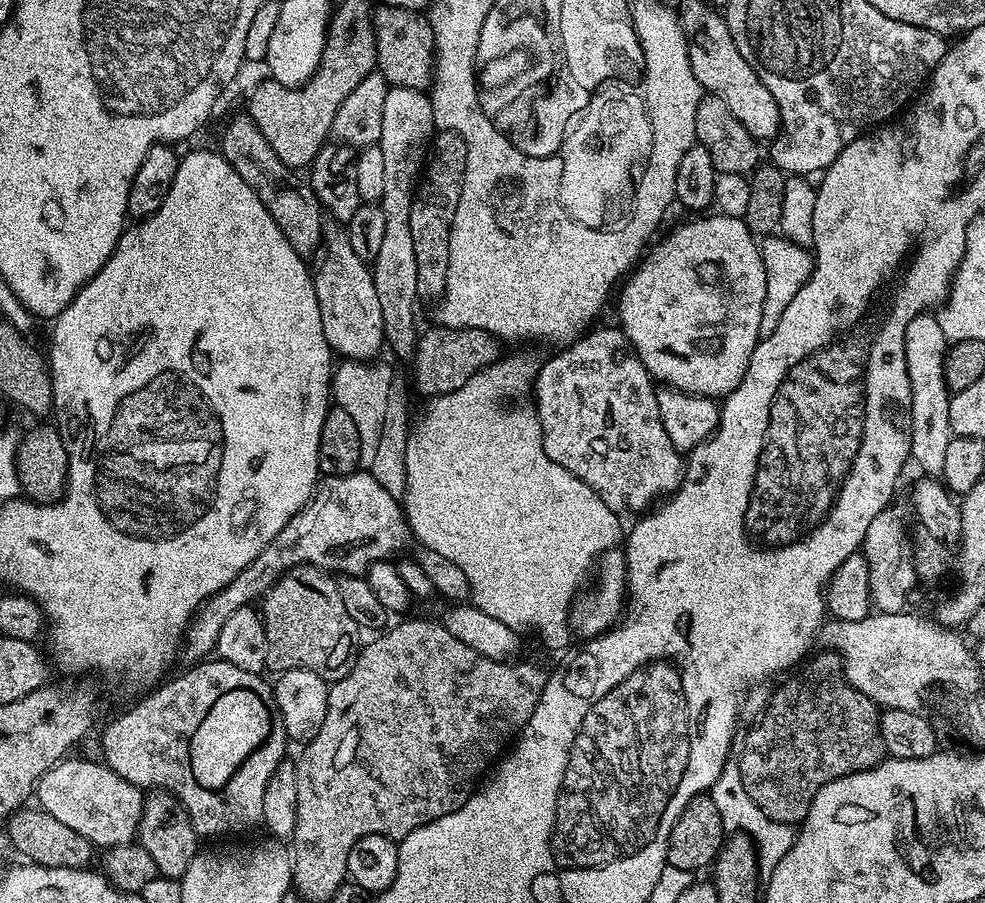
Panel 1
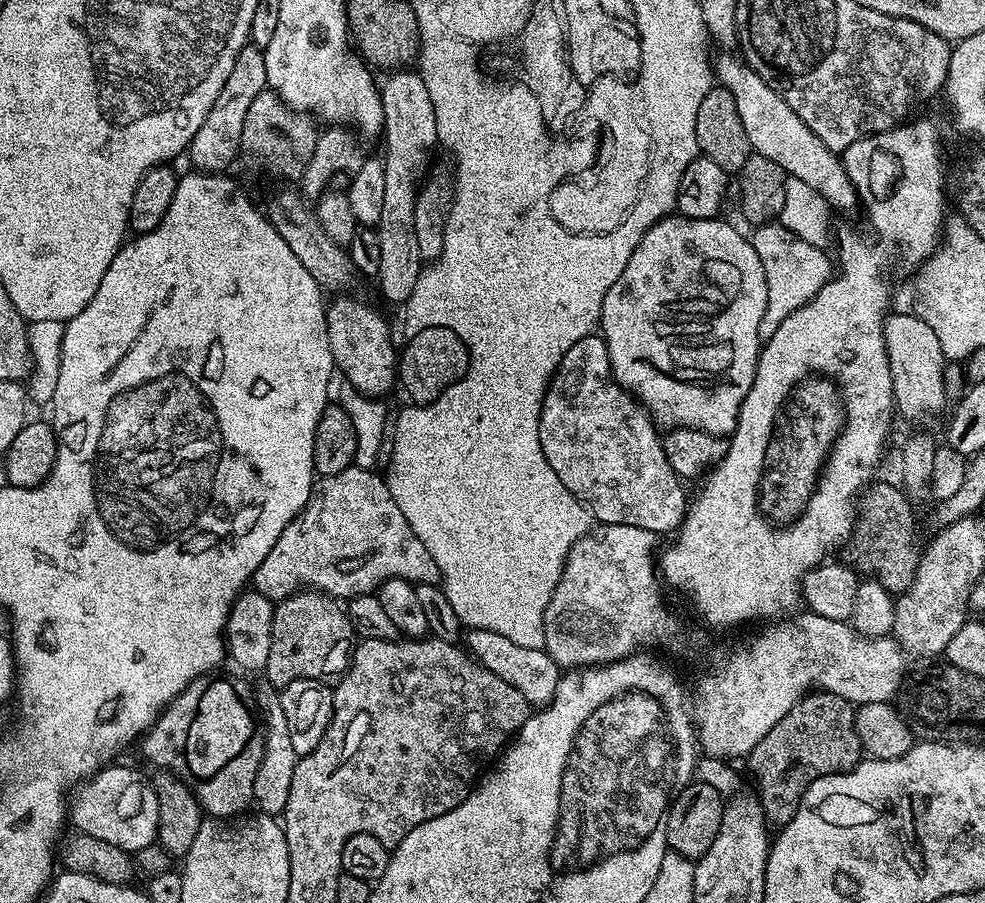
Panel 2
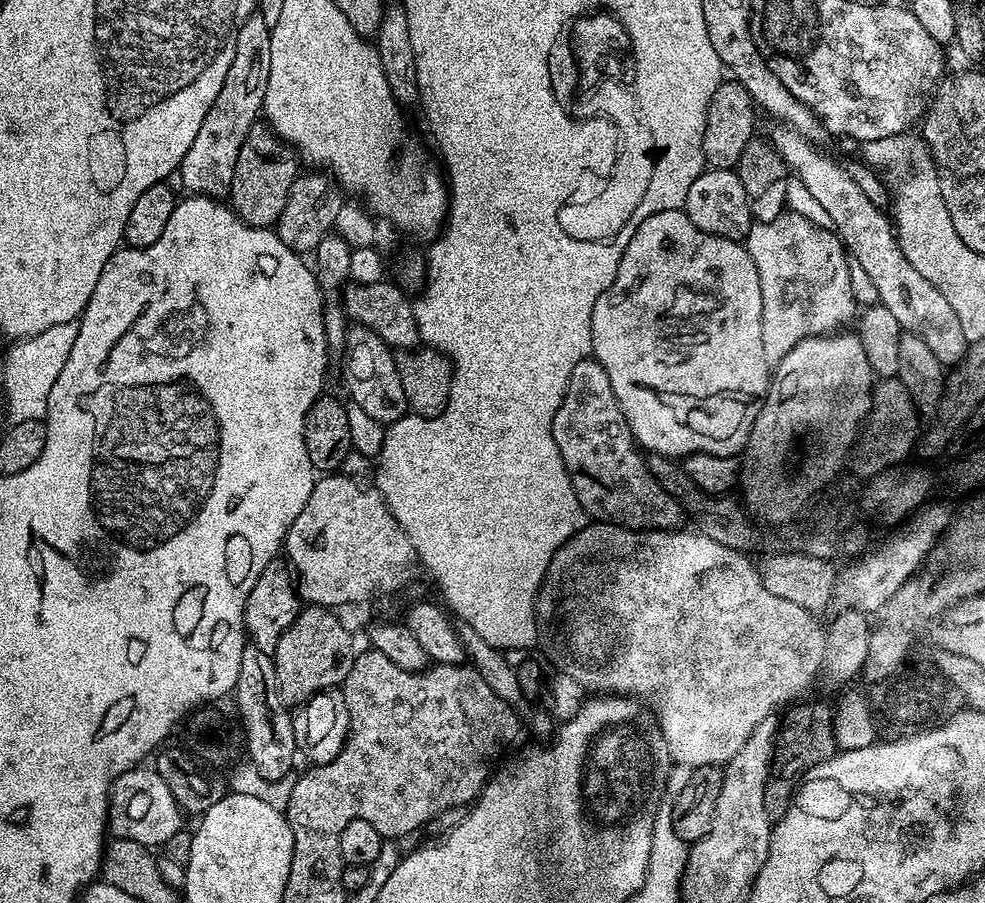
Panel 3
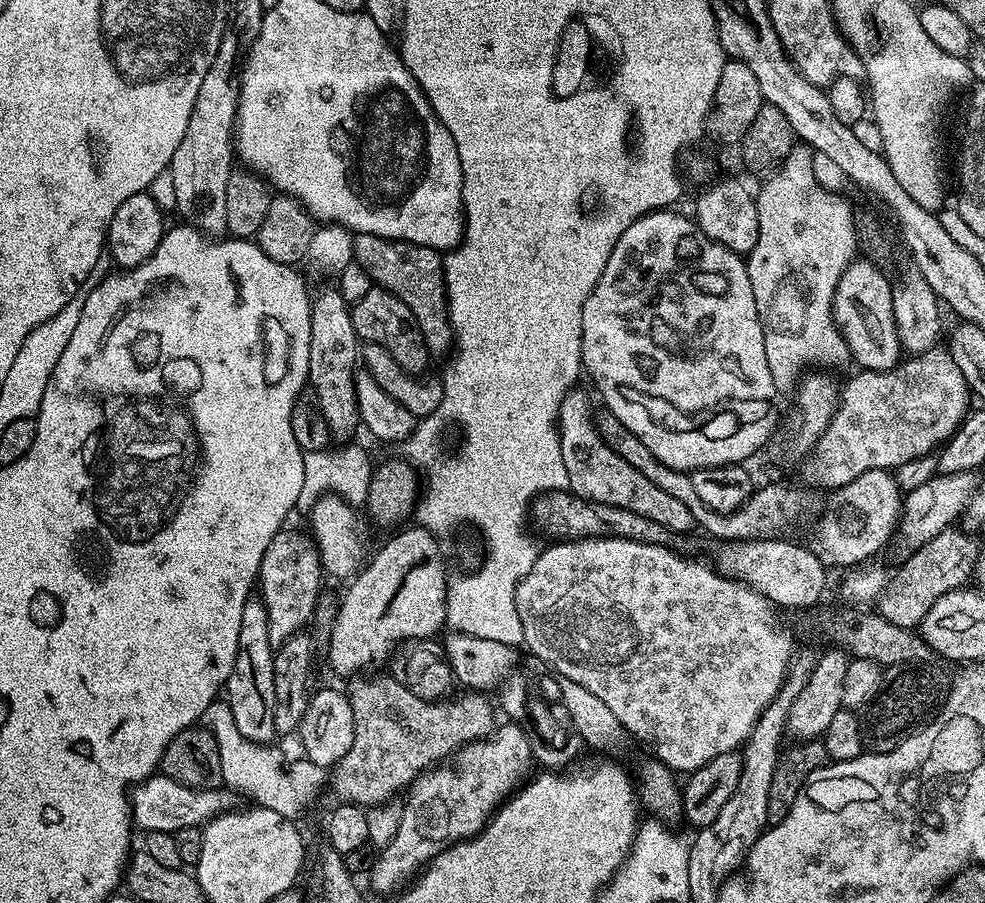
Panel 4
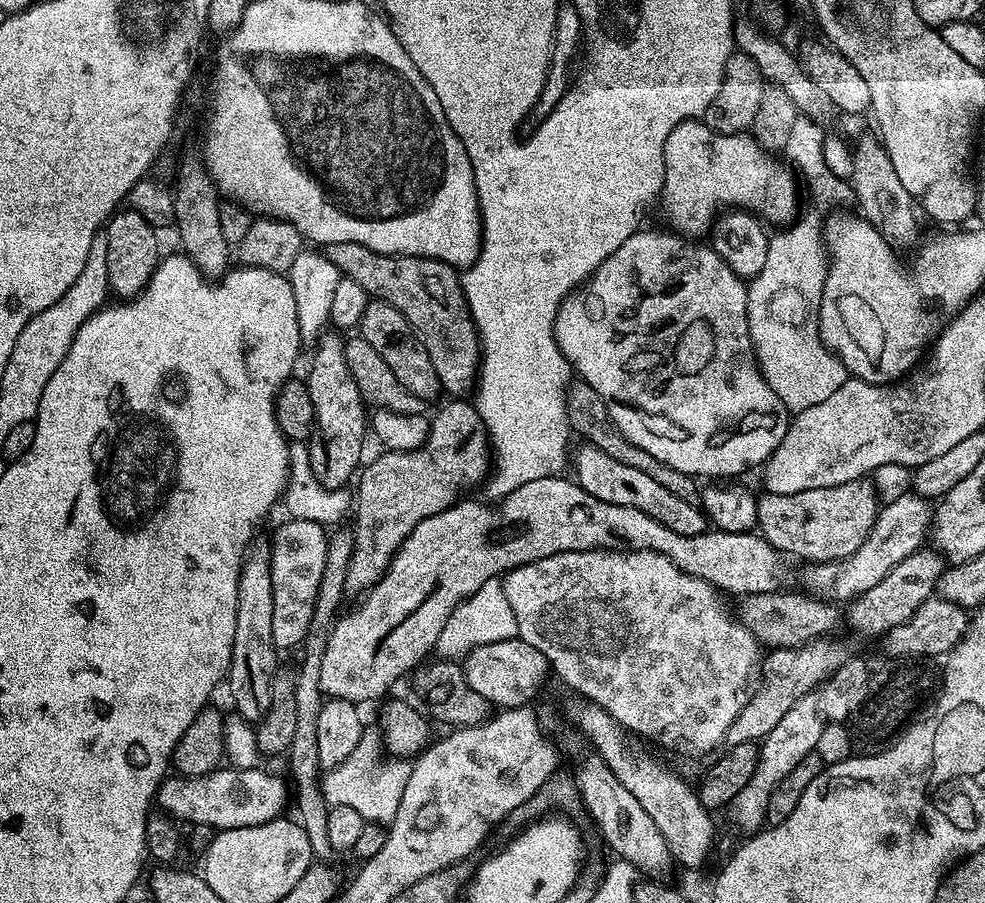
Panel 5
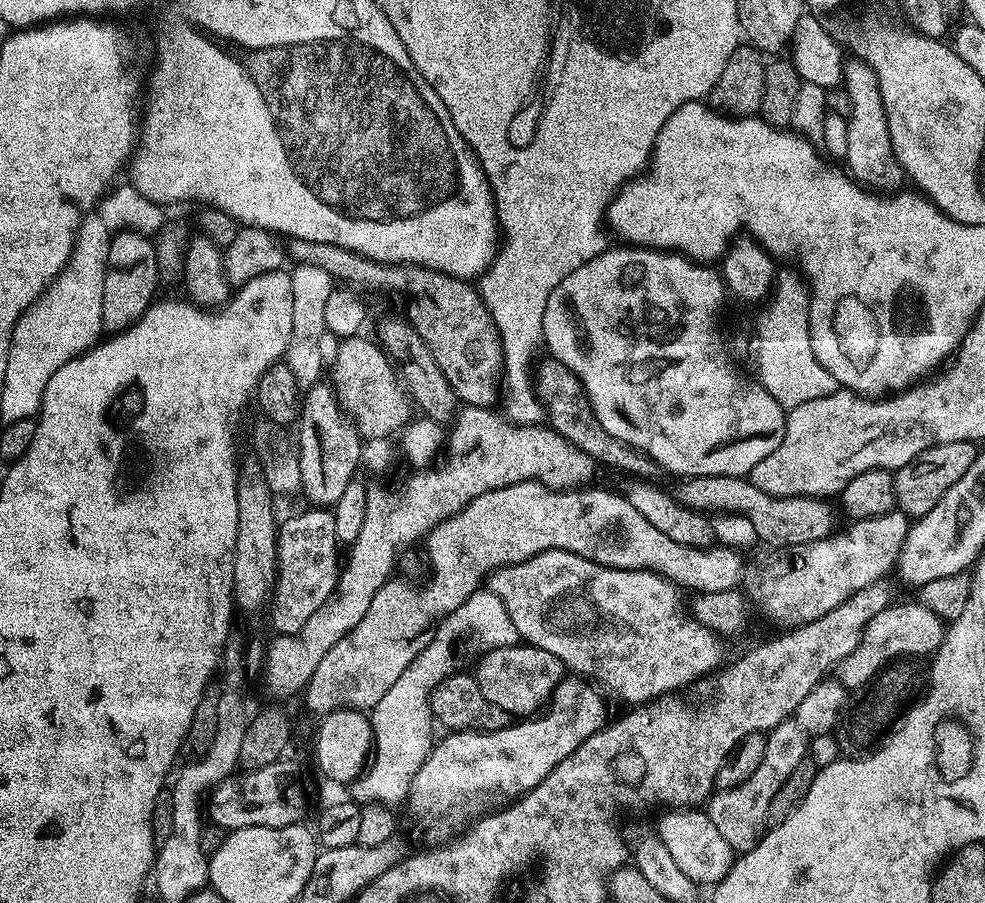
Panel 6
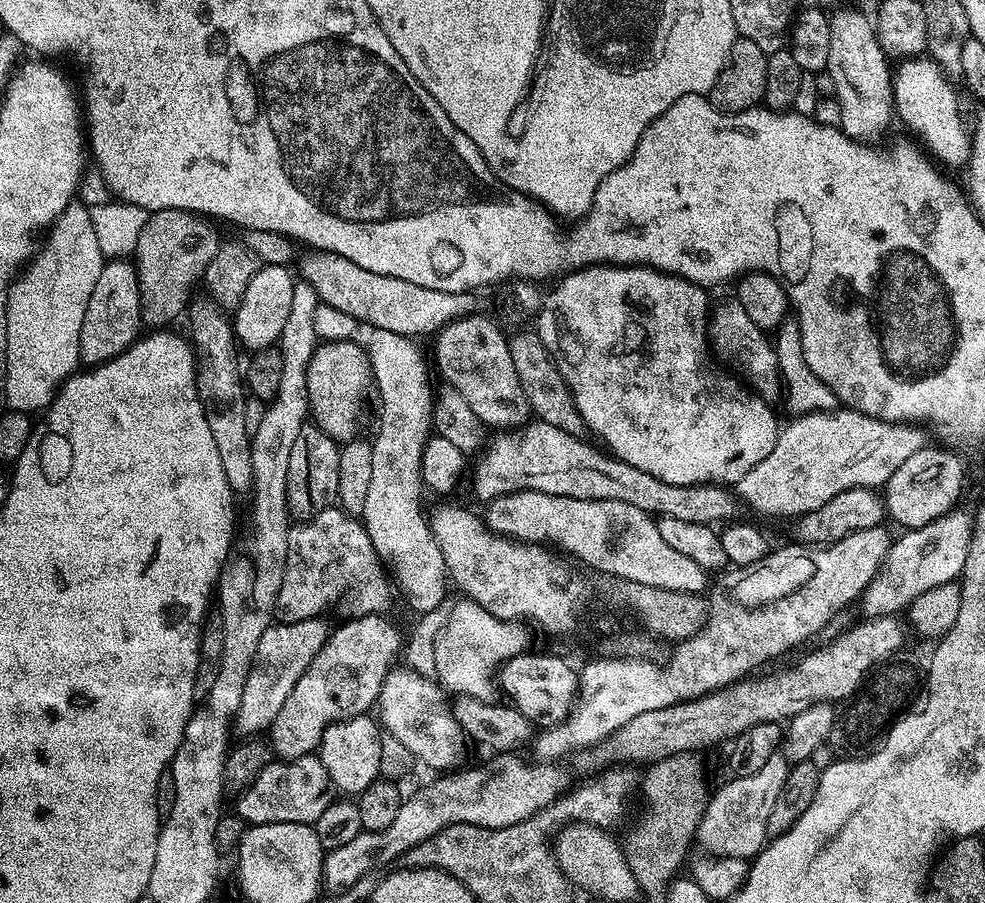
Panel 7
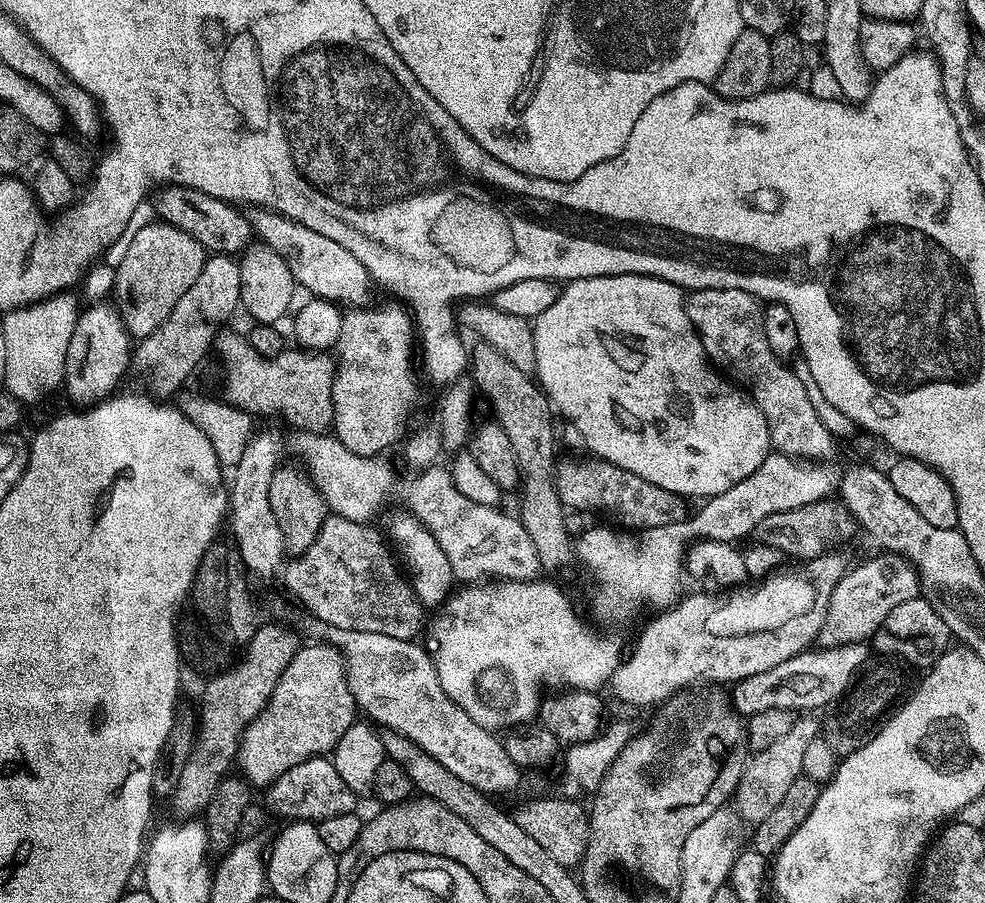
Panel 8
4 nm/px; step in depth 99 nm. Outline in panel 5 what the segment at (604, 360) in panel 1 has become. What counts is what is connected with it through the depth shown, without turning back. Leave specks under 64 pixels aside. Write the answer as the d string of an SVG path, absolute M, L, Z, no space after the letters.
M581 443L579 447L577 452L575 449L570 464L571 467L572 464L576 467L575 483L579 484L582 490L586 490L586 494L602 502L610 502L614 506L630 506L634 510L642 510L642 514L650 514L650 518L662 522L662 526L667 526L678 534L693 536L709 531L710 521L697 505L682 502L682 498L670 494L670 490L665 490L659 482L654 482L654 478L642 474L642 470L622 466L622 462L610 458L610 454L602 454L602 450L592 444Z

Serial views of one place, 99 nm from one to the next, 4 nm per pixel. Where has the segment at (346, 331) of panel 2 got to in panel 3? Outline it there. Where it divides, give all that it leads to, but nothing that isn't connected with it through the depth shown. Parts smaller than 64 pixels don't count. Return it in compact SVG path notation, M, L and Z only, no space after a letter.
M357 324L351 325L347 332L342 358L346 360L342 376L351 403L360 406L364 413L383 426L392 424L407 415L408 399L405 397L405 391L402 390L395 353L378 335L369 328Z

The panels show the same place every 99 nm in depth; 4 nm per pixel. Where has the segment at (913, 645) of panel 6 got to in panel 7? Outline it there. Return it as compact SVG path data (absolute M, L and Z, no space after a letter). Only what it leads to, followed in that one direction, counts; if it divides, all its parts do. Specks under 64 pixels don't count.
M874 616L861 621L849 632L842 633L837 640L806 653L797 664L792 664L781 672L772 672L769 676L756 674L738 680L735 684L719 688L720 696L708 692L708 700L698 697L700 704L681 700L684 708L666 706L662 710L646 710L630 718L630 722L587 749L589 770L592 774L600 774L613 766L626 766L622 764L646 766L664 760L667 756L696 754L699 748L712 748L723 740L735 740L750 730L750 726L754 726L752 720L760 723L787 722L815 704L832 704L844 700L854 694L856 687L864 681L864 676L873 666L895 657L904 640L904 632L900 629L896 616Z

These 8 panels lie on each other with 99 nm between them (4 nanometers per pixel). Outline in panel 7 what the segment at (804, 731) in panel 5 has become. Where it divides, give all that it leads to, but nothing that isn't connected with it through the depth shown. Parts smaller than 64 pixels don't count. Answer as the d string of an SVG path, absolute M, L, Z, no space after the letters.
M777 754L758 770L758 774L728 778L717 792L715 789L711 793L704 805L704 817L696 829L698 844L716 858L737 856L740 860L748 860L759 856L768 840L766 818L770 818L770 809L778 802L778 794L782 794L789 767L783 755Z

